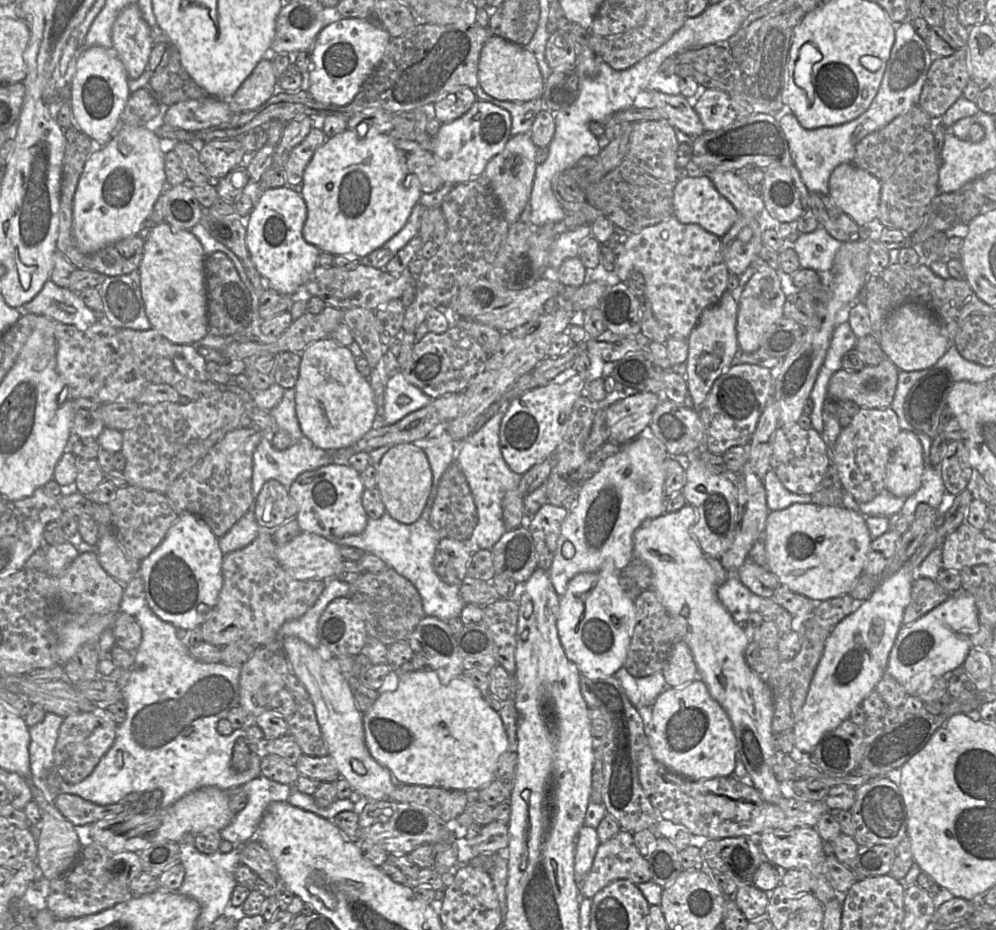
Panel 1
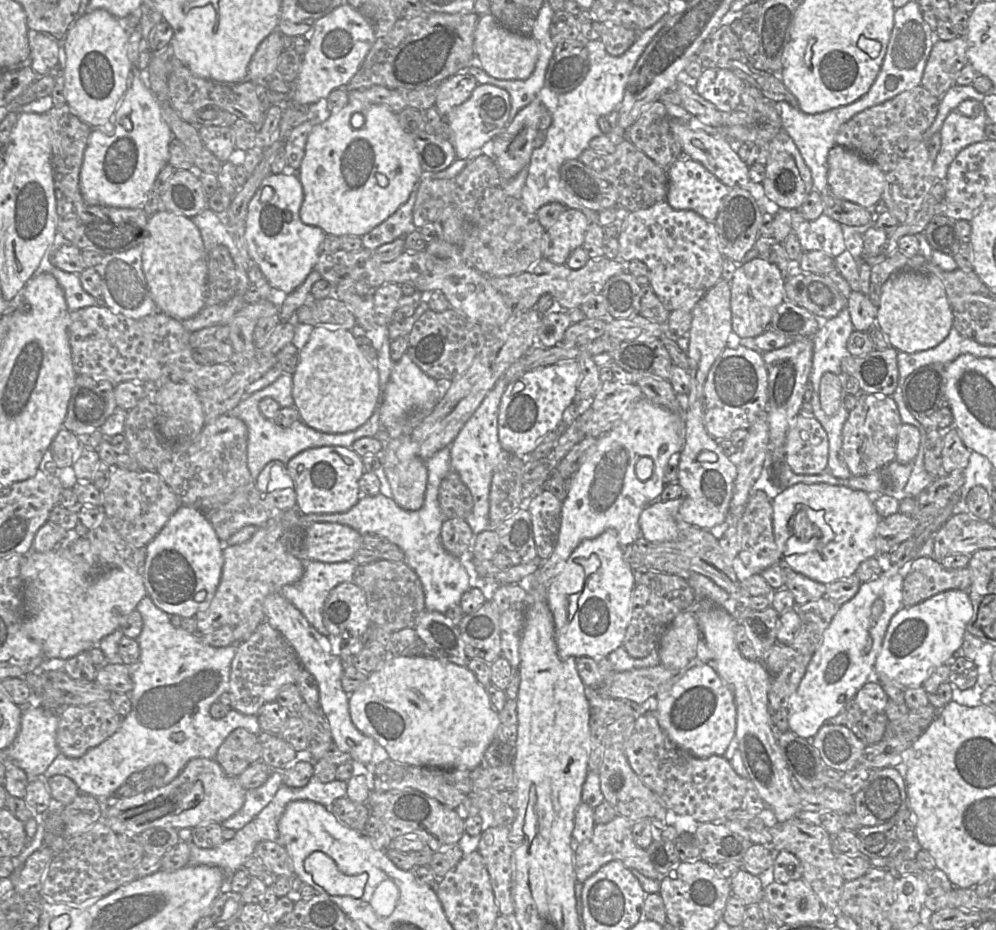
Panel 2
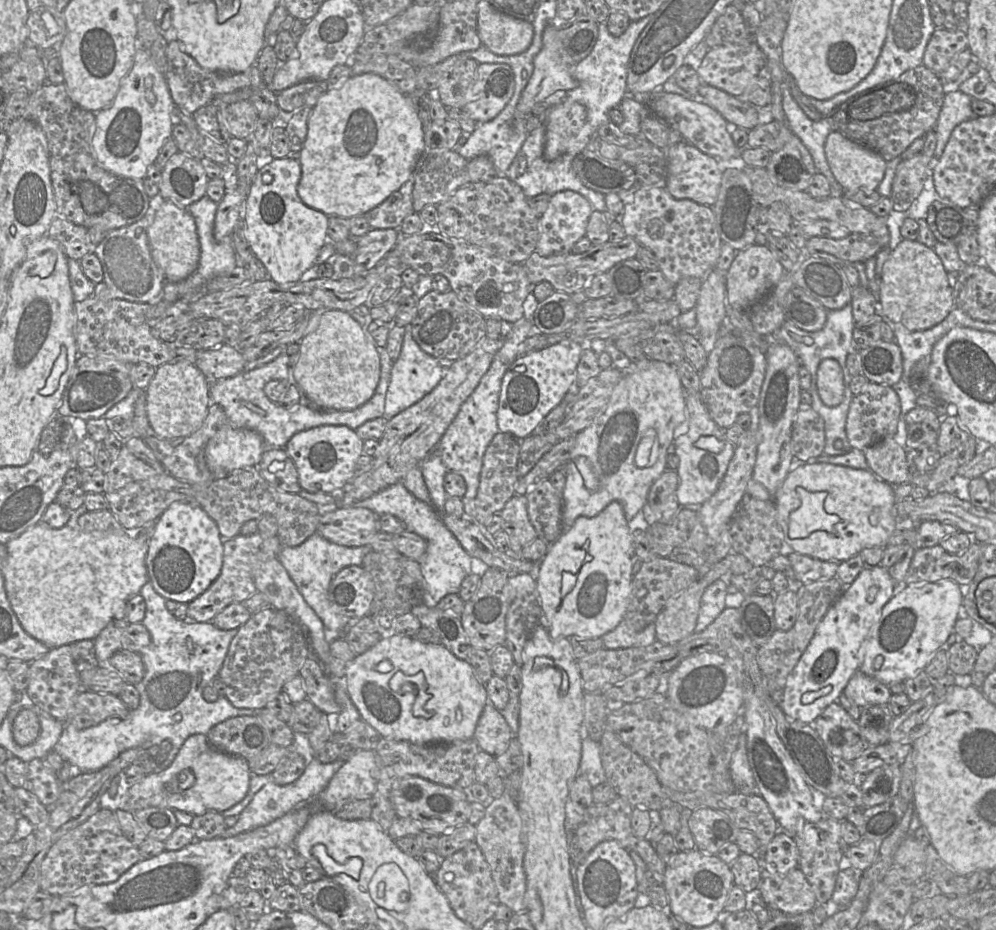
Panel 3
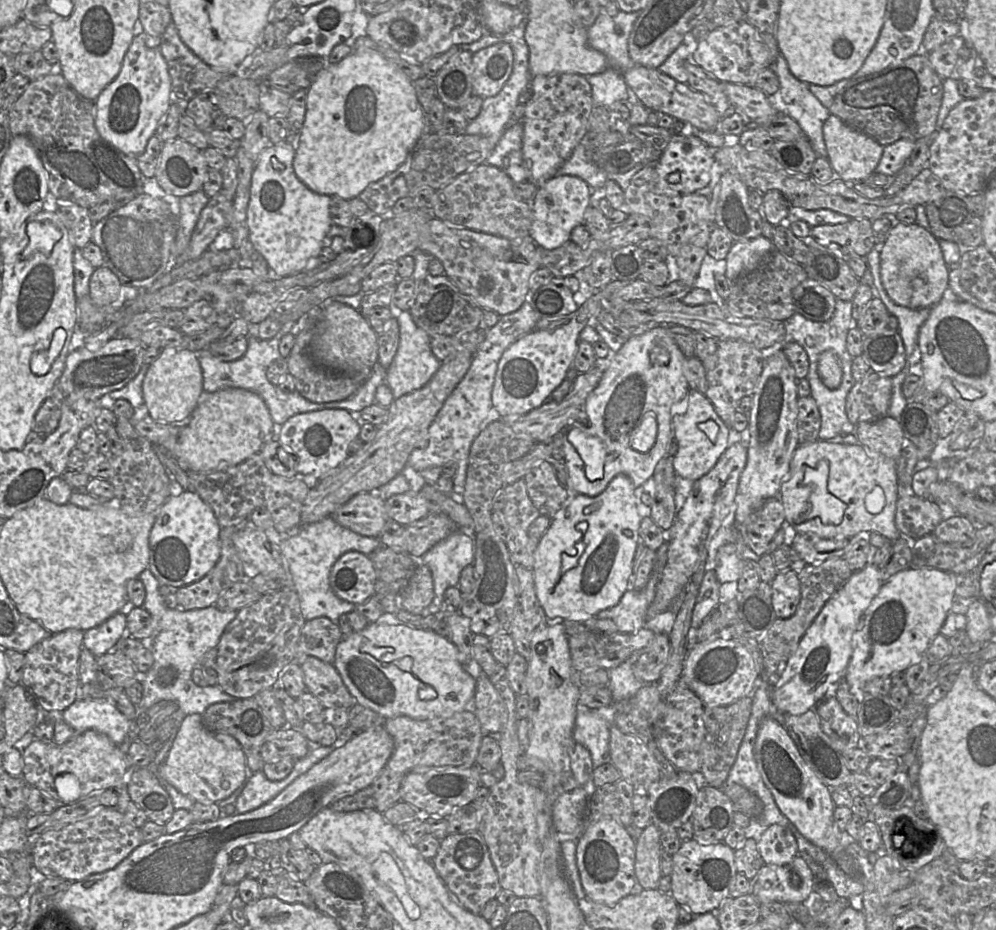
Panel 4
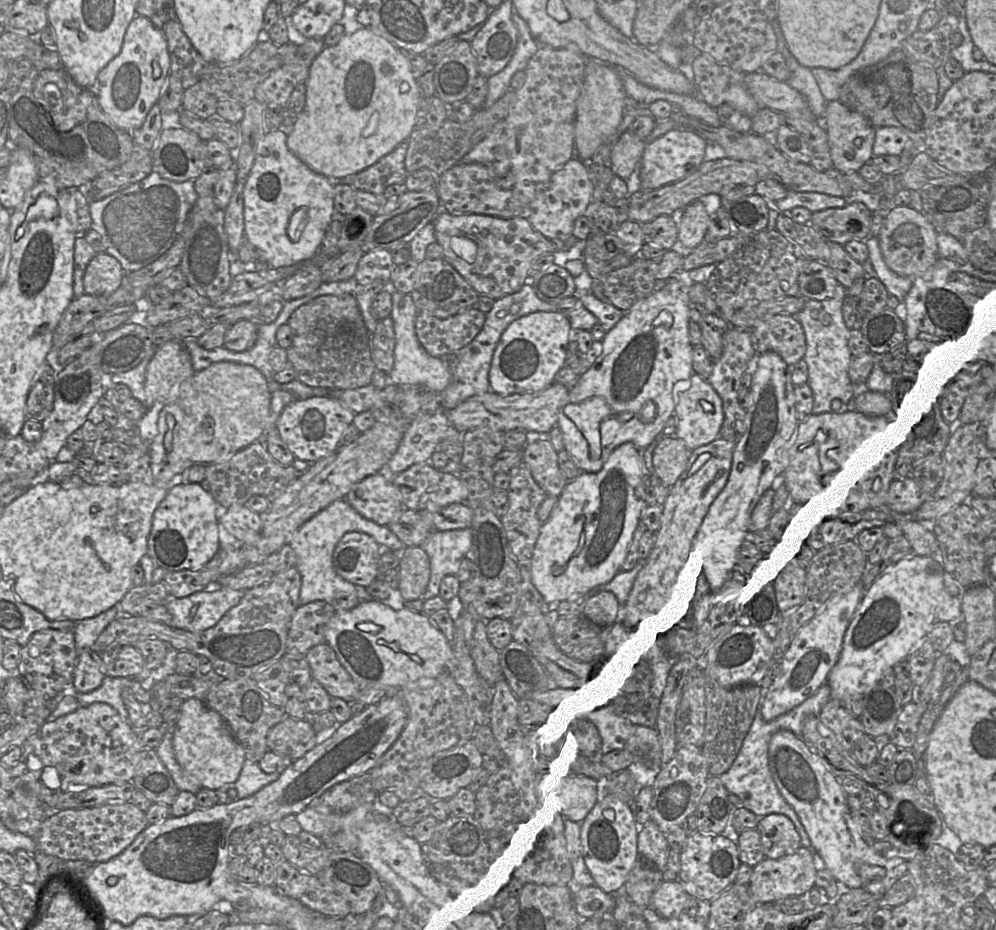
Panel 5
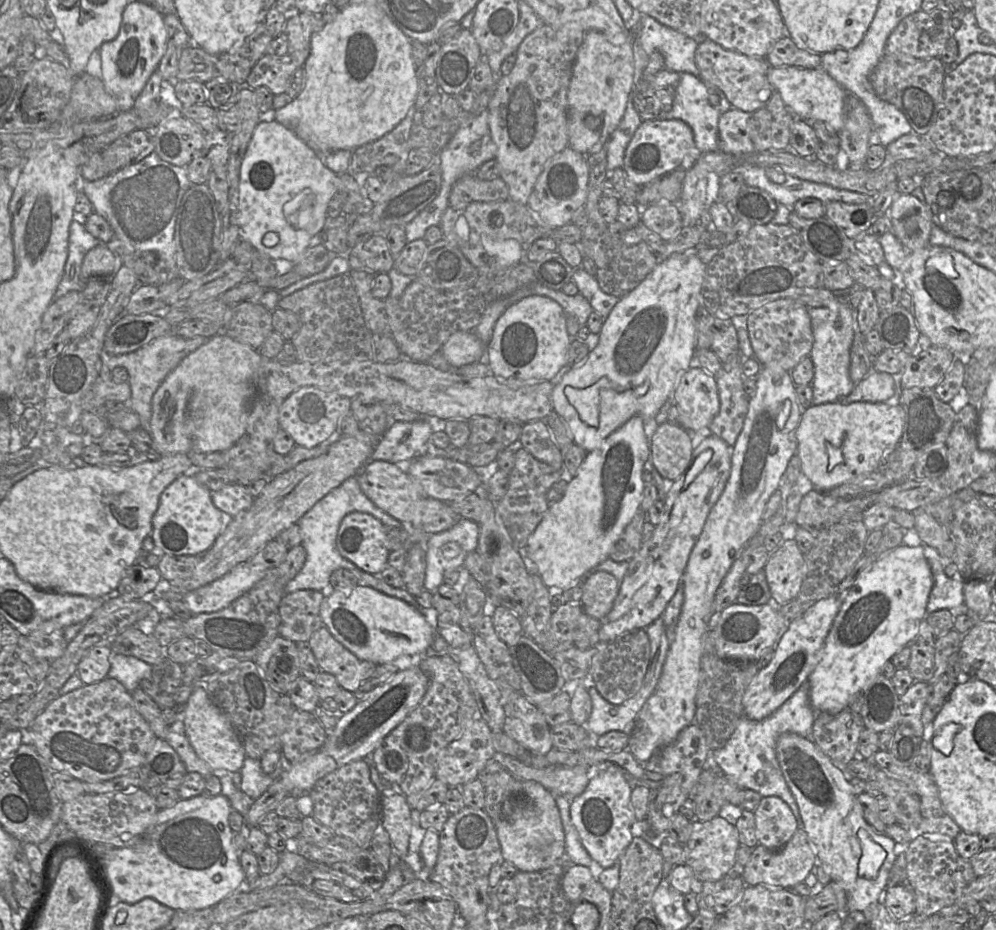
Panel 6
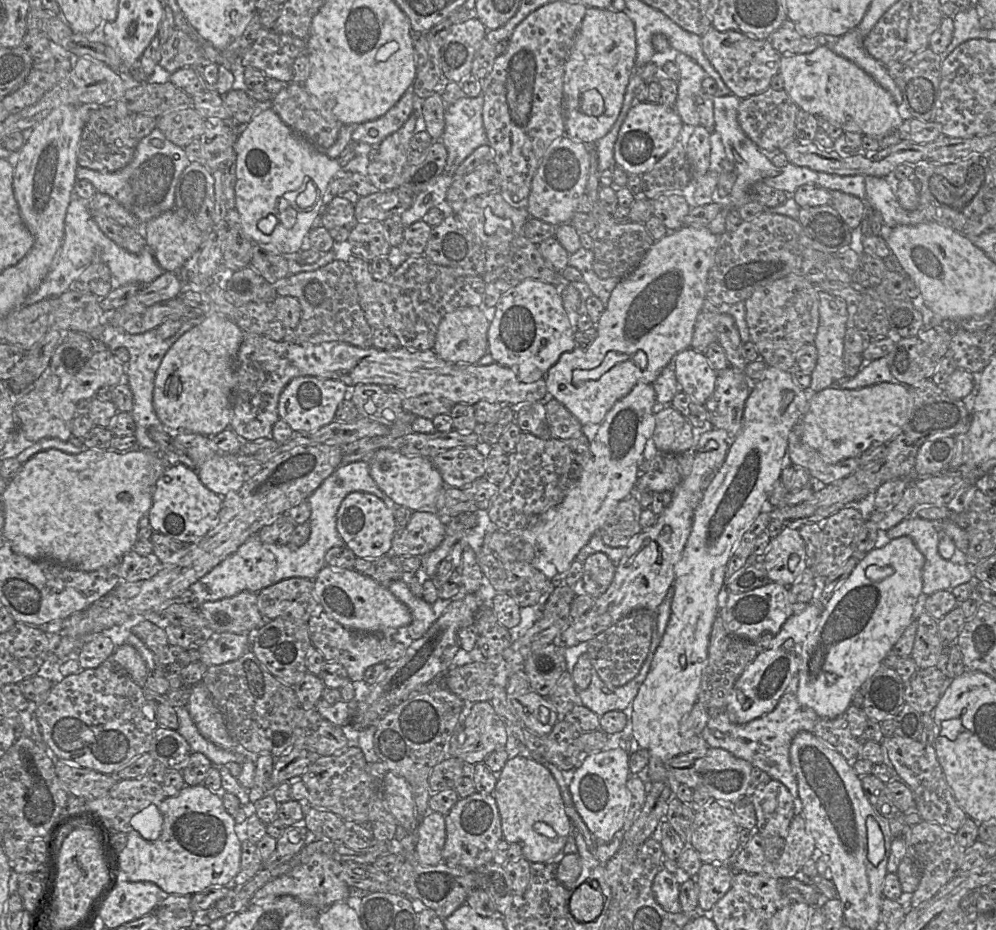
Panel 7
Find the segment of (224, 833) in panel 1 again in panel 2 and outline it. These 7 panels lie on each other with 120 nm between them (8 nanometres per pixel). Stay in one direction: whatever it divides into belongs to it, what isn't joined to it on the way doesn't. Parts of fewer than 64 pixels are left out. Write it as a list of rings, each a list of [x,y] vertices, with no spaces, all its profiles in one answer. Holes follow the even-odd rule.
[[[272,771],[261,786],[246,791],[245,801],[241,809],[230,818],[224,820],[223,828],[238,831],[252,821],[273,799],[283,785],[283,773]]]

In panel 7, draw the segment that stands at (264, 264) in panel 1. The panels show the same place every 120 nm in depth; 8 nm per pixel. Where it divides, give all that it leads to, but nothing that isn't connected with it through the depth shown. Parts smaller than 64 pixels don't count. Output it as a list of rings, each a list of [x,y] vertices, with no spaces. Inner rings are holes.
[[[272,108],[254,115],[238,133],[234,142],[237,155],[235,211],[238,223],[254,244],[276,255],[301,251],[303,240],[312,230],[314,221],[323,214],[323,197],[332,179],[338,172],[345,171],[355,154],[365,155],[372,150],[368,144],[351,140],[338,159],[331,159],[287,126]]]

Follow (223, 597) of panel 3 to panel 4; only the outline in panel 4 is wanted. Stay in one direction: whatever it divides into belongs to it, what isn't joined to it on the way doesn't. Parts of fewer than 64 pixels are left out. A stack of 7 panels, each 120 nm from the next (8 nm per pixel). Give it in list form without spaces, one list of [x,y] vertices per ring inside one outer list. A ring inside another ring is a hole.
[[[235,527],[220,531],[220,557],[212,570],[199,581],[175,590],[183,610],[202,609],[215,605],[220,595],[237,582],[247,581],[244,566],[233,543]]]

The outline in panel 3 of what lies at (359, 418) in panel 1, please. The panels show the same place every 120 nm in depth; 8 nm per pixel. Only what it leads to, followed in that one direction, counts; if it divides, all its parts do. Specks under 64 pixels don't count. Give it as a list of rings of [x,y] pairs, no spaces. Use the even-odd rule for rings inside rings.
[[[341,310],[325,311],[318,327],[302,337],[299,358],[294,367],[295,385],[312,404],[323,410],[354,410],[374,395],[380,380],[380,357],[376,343],[369,332],[364,332],[359,323],[347,312]]]

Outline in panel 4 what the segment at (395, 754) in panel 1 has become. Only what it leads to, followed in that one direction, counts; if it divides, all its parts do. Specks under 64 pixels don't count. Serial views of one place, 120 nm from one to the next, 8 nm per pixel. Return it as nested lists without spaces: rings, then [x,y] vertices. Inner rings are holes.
[[[401,623],[368,624],[362,631],[343,637],[336,648],[334,666],[356,702],[378,713],[384,720],[398,716],[419,720],[449,718],[465,710],[475,713],[476,680],[466,671],[453,642],[434,631]]]

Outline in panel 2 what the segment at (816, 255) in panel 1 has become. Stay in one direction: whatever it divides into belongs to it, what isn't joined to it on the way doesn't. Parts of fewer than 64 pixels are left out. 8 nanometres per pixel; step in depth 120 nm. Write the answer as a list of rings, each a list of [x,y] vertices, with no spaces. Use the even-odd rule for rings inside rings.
[[[825,214],[812,222],[804,222],[795,234],[803,252],[823,251],[832,258],[841,255],[845,250],[841,224]]]

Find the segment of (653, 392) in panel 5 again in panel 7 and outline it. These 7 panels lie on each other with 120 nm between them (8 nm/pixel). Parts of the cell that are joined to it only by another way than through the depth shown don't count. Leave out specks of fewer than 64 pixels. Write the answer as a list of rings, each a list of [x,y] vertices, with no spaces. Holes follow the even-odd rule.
[[[683,225],[676,231],[668,232],[662,239],[655,241],[647,255],[637,269],[627,278],[620,280],[611,293],[600,320],[596,324],[597,337],[587,349],[574,348],[571,352],[561,355],[559,361],[544,375],[548,397],[552,397],[563,404],[571,414],[577,418],[582,426],[588,424],[600,425],[614,404],[626,396],[636,384],[652,384],[663,368],[669,365],[681,351],[691,347],[694,326],[697,316],[707,298],[707,280],[709,271],[714,263],[720,236],[713,234],[708,227],[692,227]]]

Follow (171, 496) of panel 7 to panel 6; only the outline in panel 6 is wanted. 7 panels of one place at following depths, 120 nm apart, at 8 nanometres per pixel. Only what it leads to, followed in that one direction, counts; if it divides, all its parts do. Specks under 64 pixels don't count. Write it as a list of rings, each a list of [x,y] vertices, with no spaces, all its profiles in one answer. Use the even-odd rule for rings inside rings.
[[[180,475],[161,493],[152,519],[150,536],[157,555],[201,555],[208,551],[221,533],[221,512],[213,503],[211,491],[194,477]]]

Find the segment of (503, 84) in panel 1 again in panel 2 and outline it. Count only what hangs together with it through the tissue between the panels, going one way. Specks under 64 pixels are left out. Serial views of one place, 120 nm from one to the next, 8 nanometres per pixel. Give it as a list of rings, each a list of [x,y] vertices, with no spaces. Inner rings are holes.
[[[487,13],[478,17],[475,29],[475,57],[478,65],[491,77],[500,80],[529,78],[538,60],[538,45],[531,35],[513,32]]]

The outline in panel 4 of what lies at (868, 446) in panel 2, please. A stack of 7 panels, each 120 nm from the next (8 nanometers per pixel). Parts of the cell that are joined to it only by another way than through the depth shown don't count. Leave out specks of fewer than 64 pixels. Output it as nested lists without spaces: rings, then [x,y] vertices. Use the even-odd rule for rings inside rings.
[[[869,371],[854,383],[846,398],[848,420],[857,425],[872,422],[888,414],[892,396],[891,378]]]

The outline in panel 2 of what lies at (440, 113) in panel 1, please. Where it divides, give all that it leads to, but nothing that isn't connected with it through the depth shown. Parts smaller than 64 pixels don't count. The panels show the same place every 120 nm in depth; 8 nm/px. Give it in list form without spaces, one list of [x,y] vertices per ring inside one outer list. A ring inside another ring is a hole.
[[[468,71],[455,74],[440,84],[436,108],[442,115],[448,115],[451,110],[468,100],[477,85],[475,77]]]

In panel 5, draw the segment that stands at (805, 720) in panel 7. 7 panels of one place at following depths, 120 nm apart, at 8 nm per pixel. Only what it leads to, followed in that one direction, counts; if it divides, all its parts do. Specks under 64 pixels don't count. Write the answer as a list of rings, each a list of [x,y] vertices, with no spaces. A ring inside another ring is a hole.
[[[827,682],[821,685],[818,690],[800,705],[792,710],[783,713],[771,720],[765,720],[760,714],[757,707],[752,715],[750,727],[743,739],[739,752],[730,768],[720,775],[726,789],[738,797],[743,806],[753,812],[758,817],[763,817],[772,813],[783,814],[787,816],[795,825],[800,836],[800,844],[812,850],[811,841],[807,835],[800,819],[794,809],[780,794],[768,765],[768,746],[771,736],[780,729],[790,730],[800,735],[803,722],[808,715],[816,715],[819,717],[821,708],[830,699],[831,689]]]

